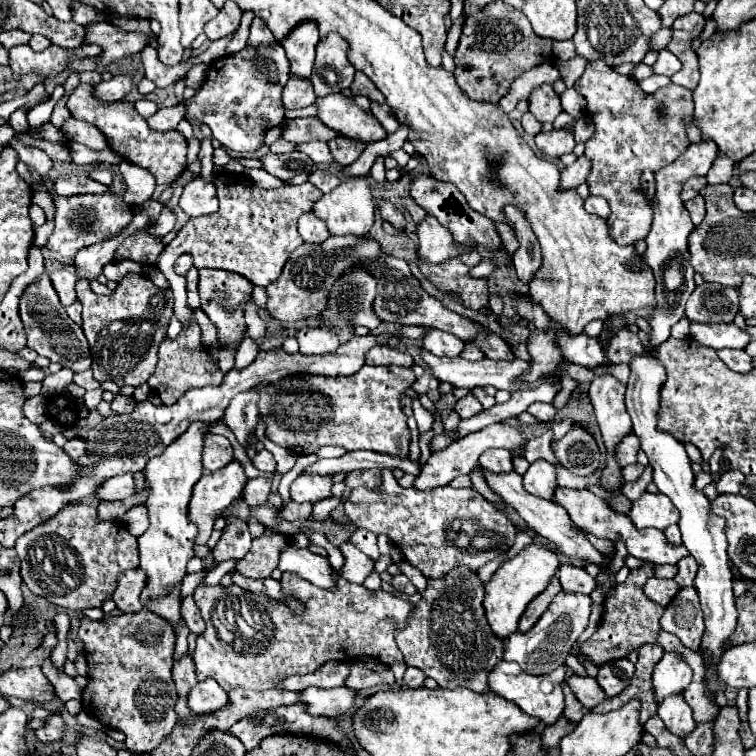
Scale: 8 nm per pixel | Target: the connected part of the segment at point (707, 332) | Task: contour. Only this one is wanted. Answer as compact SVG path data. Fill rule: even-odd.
M691 324L691 336L707 348L745 348L749 336L735 324Z

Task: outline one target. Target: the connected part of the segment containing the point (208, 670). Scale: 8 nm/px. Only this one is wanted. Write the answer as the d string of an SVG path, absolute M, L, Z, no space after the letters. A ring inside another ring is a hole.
M291 572L283 574L281 586L285 594L297 596L307 610L299 616L291 614L287 606L283 606L277 600L271 600L267 596L259 596L253 592L247 592L239 586L203 586L199 584L193 598L203 614L203 620L207 624L207 630L197 638L197 650L195 650L195 666L197 666L197 678L207 680L213 678L219 682L221 688L227 692L233 688L247 688L247 690L267 690L275 688L281 680L293 674L311 674L317 668L321 668L329 660L343 660L351 662L359 656L375 658L387 666L393 666L397 662L403 662L403 654L399 652L399 646L395 644L395 632L399 628L407 626L407 620L411 618L411 612L415 612L415 604L403 598L397 598L389 592L371 592L365 586L351 584L343 580L337 574L337 590L325 592L321 588L315 588L307 580L293 576Z

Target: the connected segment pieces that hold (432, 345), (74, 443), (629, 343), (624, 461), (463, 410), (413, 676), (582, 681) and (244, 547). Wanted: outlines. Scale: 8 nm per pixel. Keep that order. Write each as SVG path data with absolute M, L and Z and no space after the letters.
M427 328L427 336L423 336L423 344L427 352L435 356L459 356L459 352L465 346L457 336L451 336L451 332L443 332L439 328L437 330Z
M73 438L73 440L69 440L63 448L67 450L67 454L69 454L71 458L81 458L81 456L85 454L85 450L87 450L87 444L85 444L81 438Z
M623 328L617 334L613 334L609 348L607 348L607 356L613 364L621 364L621 362L631 362L635 356L643 356L643 344L639 340L637 334L633 334L631 330Z
M625 436L625 438L621 440L621 444L615 446L613 456L615 456L615 460L619 462L619 466L625 468L625 466L637 462L637 458L635 458L635 456L637 456L637 450L639 450L639 440L637 440L635 436Z
M469 392L465 398L461 398L461 400L457 400L457 404L455 404L455 412L459 414L459 416L475 416L475 414L479 414L483 410L483 406L479 404L479 400Z
M407 666L405 676L403 676L403 680L405 680L405 684L407 684L409 688L423 688L425 678L427 678L427 676L423 674L423 670L413 668L413 666Z
M571 676L567 680L571 684L571 690L575 692L577 700L585 706L585 708L595 708L595 704L601 704L607 694L603 692L603 688L599 688L597 680L595 678L589 678L589 676Z
M229 516L223 536L221 536L219 544L213 548L215 566L219 566L225 560L241 560L247 554L247 550L251 548L251 540L253 538L249 534L249 526L243 520Z

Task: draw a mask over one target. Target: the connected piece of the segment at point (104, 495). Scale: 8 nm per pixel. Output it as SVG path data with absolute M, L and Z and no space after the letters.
M123 474L123 476L113 476L111 480L107 480L97 490L97 498L99 500L123 500L123 498L129 498L133 492L135 492L133 474Z

